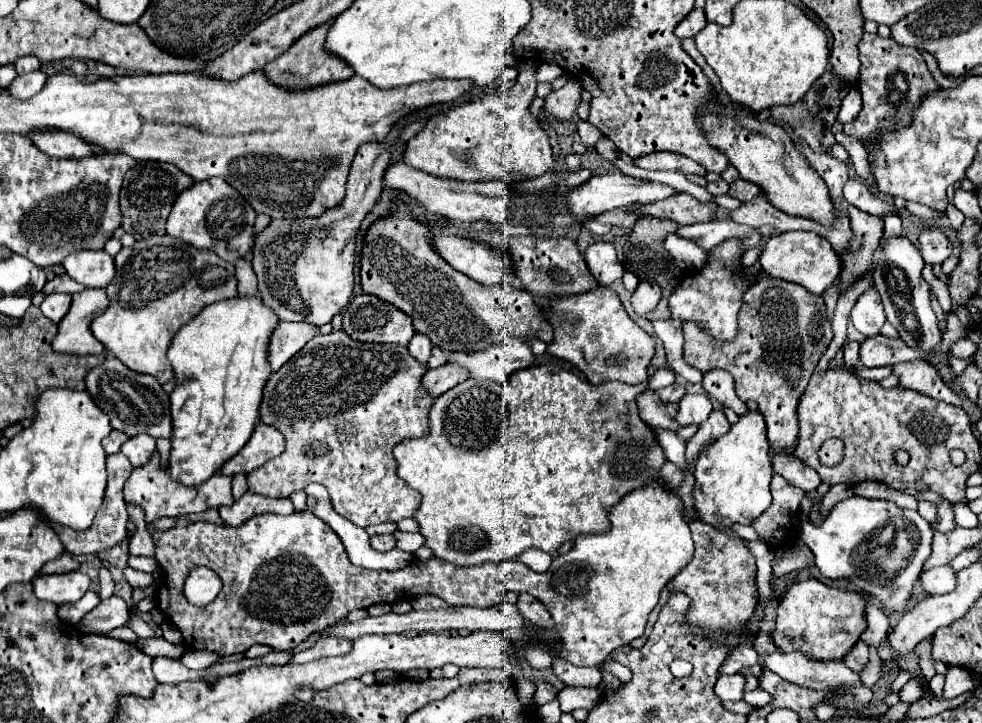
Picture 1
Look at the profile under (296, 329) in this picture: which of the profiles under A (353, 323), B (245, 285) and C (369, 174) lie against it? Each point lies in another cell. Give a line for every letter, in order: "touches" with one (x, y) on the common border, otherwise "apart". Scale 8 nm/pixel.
A: apart
B: apart
C: touches (299, 321)

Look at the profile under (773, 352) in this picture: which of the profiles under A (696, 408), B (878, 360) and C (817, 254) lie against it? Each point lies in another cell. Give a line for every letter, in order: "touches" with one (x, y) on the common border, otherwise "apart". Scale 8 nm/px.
A: apart
B: apart
C: touches (792, 282)

